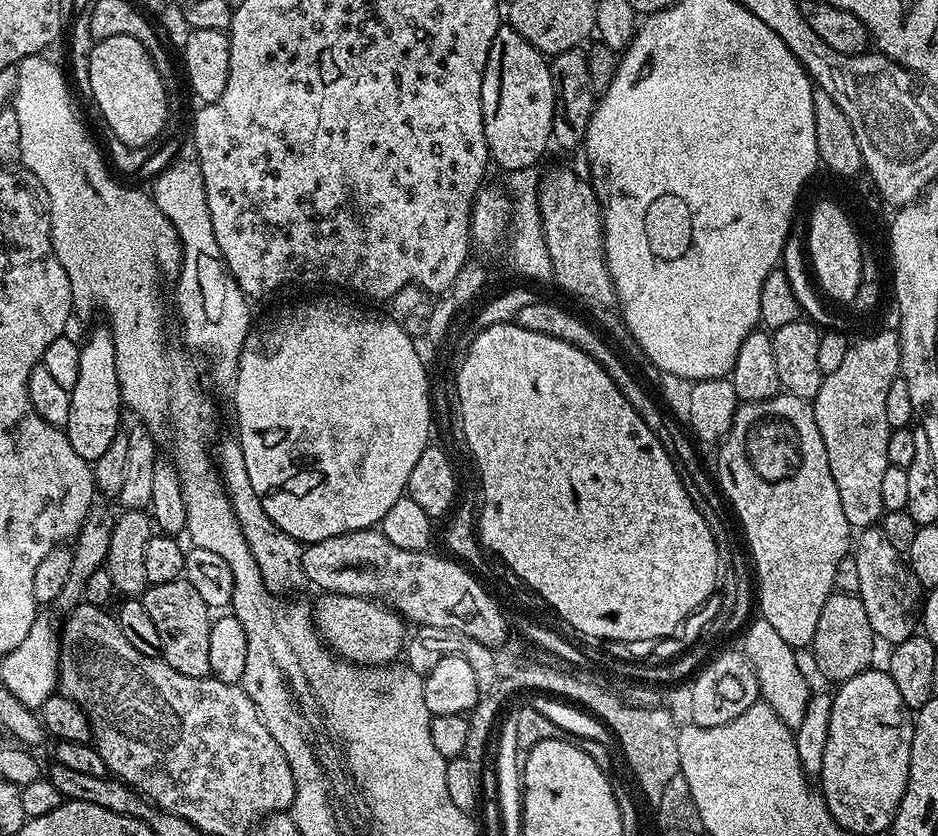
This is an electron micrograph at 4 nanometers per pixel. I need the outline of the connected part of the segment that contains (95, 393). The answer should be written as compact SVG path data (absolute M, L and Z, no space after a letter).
M101 326L88 341L83 341L80 349L80 370L78 382L74 382L74 390L70 394L70 418L66 431L70 438L70 446L74 446L80 457L89 462L95 462L110 450L110 442L121 431L120 383L116 369L116 355L111 331Z

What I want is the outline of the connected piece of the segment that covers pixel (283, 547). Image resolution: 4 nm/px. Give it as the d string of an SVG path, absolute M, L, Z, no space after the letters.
M232 438L232 440L221 442L220 456L218 452L218 471L221 480L224 481L224 490L232 502L232 509L238 518L242 534L250 546L250 554L254 554L254 562L258 562L258 570L262 574L266 586L276 596L285 598L295 597L295 592L302 591L304 587L308 588L310 584L306 574L303 572L304 548L299 540L290 538L290 534L286 534L280 528L276 528L272 519L266 514L266 510L262 510L262 502L256 497L254 490L250 486L250 474L246 474L246 458L242 458L242 446L239 439Z

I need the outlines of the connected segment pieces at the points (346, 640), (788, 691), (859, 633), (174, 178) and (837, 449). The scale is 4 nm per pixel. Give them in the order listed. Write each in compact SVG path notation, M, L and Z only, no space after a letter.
M324 594L314 604L314 623L320 639L350 664L361 666L386 666L395 656L401 655L406 644L405 621L387 604L367 596Z
M763 618L753 619L743 629L743 636L742 651L756 672L758 686L760 687L760 700L775 710L776 716L782 718L785 726L795 730L802 722L810 695L808 680L804 677L799 662L796 661L797 649L792 648L786 642L782 642L782 638L775 632L774 626L770 626L770 622L766 622Z
M833 591L822 606L822 615L818 617L818 630L810 645L810 653L816 659L816 668L828 680L843 682L854 678L859 672L866 672L873 667L872 651L878 645L871 630L865 607L860 597L850 592Z
M177 158L151 181L150 195L162 210L164 217L174 226L180 239L180 270L176 284L176 312L184 327L184 340L196 352L212 359L212 376L220 384L231 385L240 367L240 351L250 331L252 316L248 313L249 301L238 286L238 282L228 273L224 255L218 250L218 238L214 238L214 222L210 222L210 206L206 206L206 186L202 182L202 170L195 159Z
M895 331L876 332L849 346L838 370L825 375L815 400L811 401L826 446L830 474L834 474L838 498L842 498L842 511L854 530L873 527L885 513L882 474L889 466L886 442L890 431L886 422L886 393L890 391L890 382L900 375L899 335Z

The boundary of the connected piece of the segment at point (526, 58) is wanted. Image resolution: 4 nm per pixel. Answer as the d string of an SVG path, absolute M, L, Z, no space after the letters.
M502 26L494 34L490 54L486 58L486 70L482 78L482 118L486 146L491 163L504 168L505 173L539 165L544 151L552 144L552 123L556 117L556 87L552 77L552 66L549 57L530 46L518 30L511 26Z

